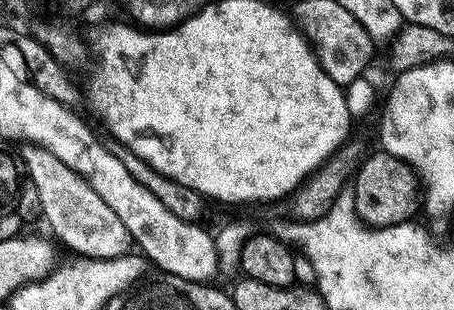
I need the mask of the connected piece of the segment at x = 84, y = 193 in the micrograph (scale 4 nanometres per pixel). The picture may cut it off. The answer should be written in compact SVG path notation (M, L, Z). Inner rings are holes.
M26 145L23 148L21 160L24 169L30 172L29 184L40 191L40 203L42 204L42 217L50 224L50 229L67 245L74 255L84 257L123 257L131 252L132 238L124 223L120 221L120 215L92 191L92 187L72 167L64 167L52 151L44 151L38 145Z

